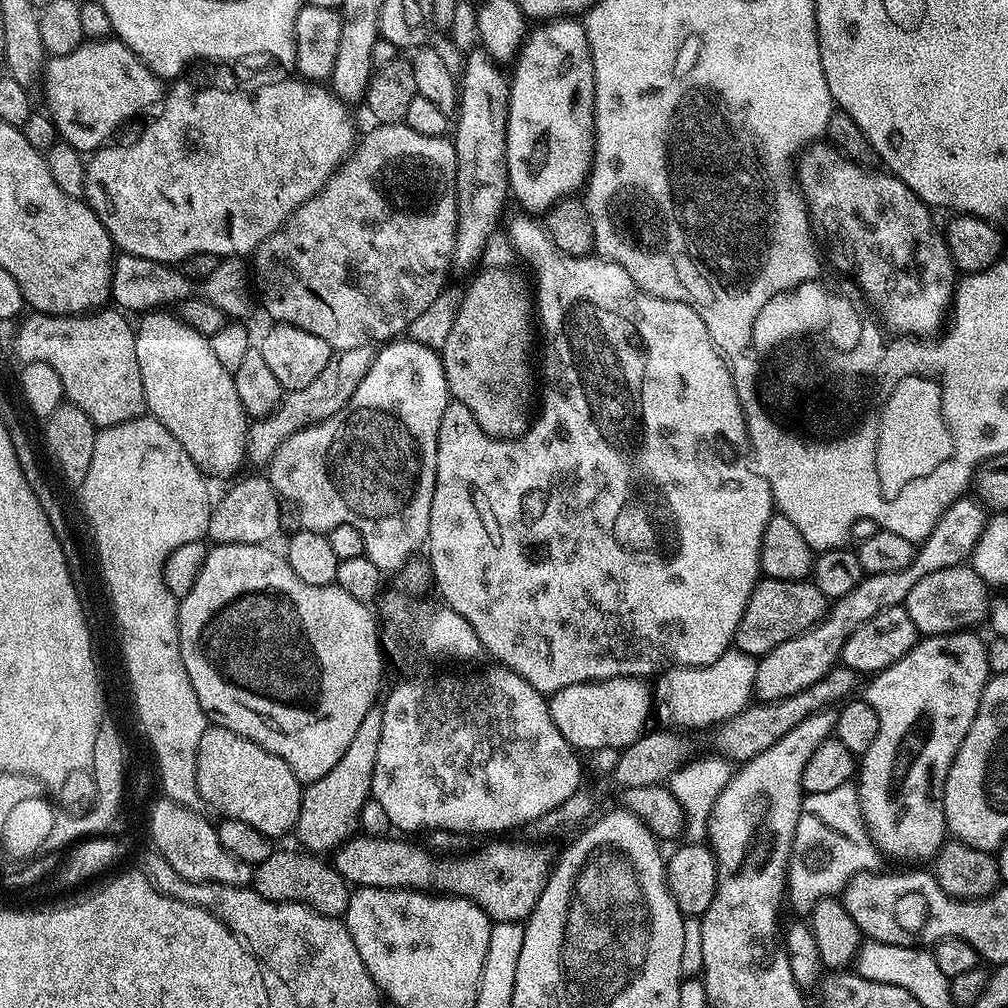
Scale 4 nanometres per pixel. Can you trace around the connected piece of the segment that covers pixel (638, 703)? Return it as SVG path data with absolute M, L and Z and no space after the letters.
M614 676L608 680L586 680L566 686L561 692L551 693L548 700L550 718L554 718L554 726L558 726L562 738L577 750L625 748L644 735L649 727L648 715L654 712L653 689L644 684L647 683L643 679L634 676Z

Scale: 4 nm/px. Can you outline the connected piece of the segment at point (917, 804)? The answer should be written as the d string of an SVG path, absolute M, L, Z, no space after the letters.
M969 630L921 639L901 660L885 668L883 672L875 673L869 679L872 681L868 684L866 699L870 706L874 706L880 721L878 722L878 738L874 738L870 750L863 752L862 759L858 764L858 791L860 794L860 809L864 815L864 827L867 828L869 836L872 837L872 843L876 845L876 851L883 854L887 859L889 856L892 860L931 861L946 843L946 825L944 823L946 774L958 754L958 746L962 746L962 738L966 738L966 730L970 730L970 722L974 722L974 718L978 714L982 690L987 686L990 679L988 663L986 662L986 644L983 639L980 641L976 635L975 631Z

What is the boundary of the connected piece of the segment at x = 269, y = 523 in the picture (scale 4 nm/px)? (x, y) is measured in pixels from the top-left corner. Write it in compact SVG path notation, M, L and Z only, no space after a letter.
M267 475L248 476L245 480L237 479L232 489L224 497L215 501L210 522L208 523L207 539L213 545L218 544L263 544L272 542L279 532L280 499L276 496L274 486Z

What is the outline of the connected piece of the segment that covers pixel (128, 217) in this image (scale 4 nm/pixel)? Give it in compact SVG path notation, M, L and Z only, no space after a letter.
M181 78L167 89L162 107L159 109L161 112L145 126L144 133L133 144L112 142L97 148L87 157L83 199L102 222L108 237L121 253L138 258L150 258L154 262L173 266L179 265L190 254L208 253L221 258L244 258L247 257L247 252L248 255L255 253L262 241L274 235L292 212L298 210L298 206L306 203L315 192L319 192L321 186L332 177L332 173L344 163L354 144L352 124L348 121L348 114L344 110L345 103L337 99L335 92L316 82L308 83L300 78L289 78L282 83L257 88L251 95L244 90L229 90L227 87L224 89L224 86L191 88L188 82L187 79Z

